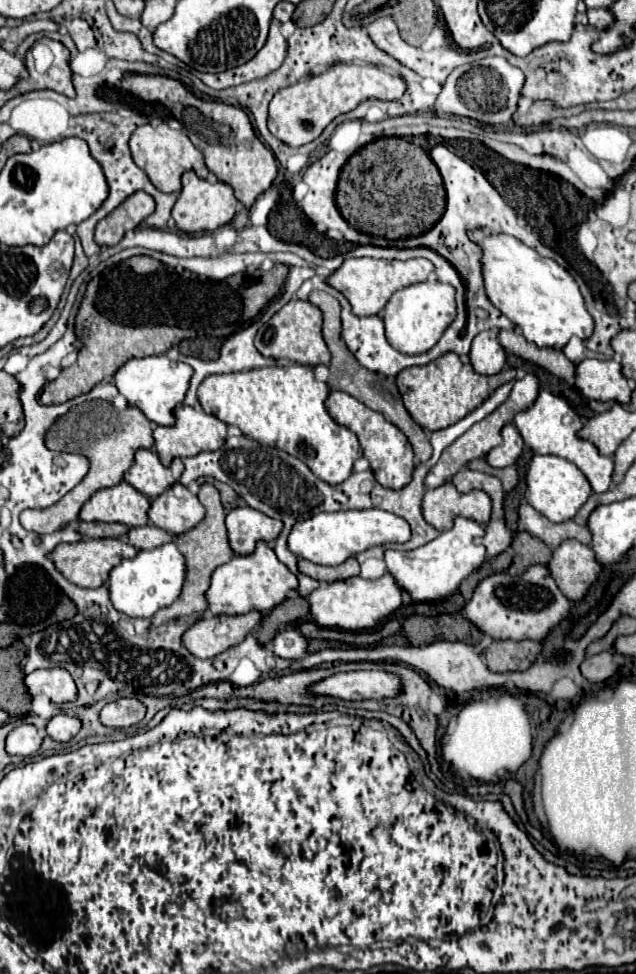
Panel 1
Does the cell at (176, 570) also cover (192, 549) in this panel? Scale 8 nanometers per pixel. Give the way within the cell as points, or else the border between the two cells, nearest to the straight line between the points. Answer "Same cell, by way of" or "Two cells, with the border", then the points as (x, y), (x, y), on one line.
Two cells, with the border (151, 619), (158, 610), (171, 606), (178, 600), (180, 594), (183, 593), (184, 584), (187, 582), (186, 558), (178, 550), (175, 542)

